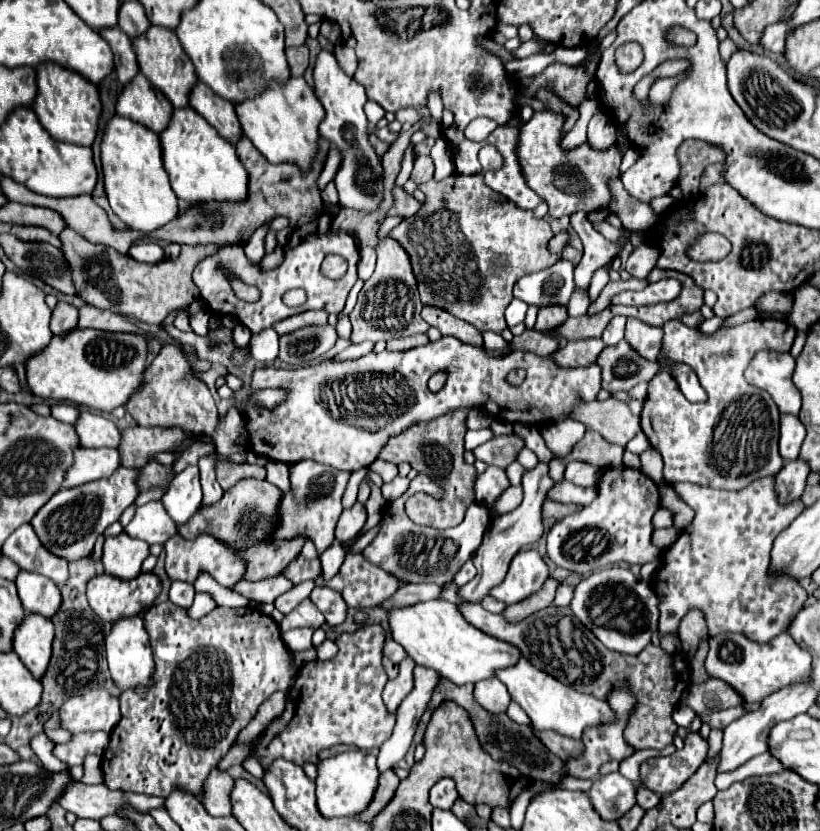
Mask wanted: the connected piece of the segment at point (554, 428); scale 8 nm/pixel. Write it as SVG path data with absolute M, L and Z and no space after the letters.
M562 420L558 424L548 424L540 428L540 436L546 446L556 456L568 456L570 450L584 438L586 426L576 420Z

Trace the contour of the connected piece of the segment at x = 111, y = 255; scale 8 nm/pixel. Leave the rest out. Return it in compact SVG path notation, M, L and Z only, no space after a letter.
M64 228L62 236L62 254L68 262L72 284L76 296L86 304L92 304L100 310L110 310L116 314L132 316L146 324L162 324L164 318L176 310L184 308L198 298L198 288L192 282L192 270L206 256L222 250L222 246L182 246L180 256L174 260L162 260L158 264L136 262L126 254L118 254L114 248L104 244L92 244L72 228Z

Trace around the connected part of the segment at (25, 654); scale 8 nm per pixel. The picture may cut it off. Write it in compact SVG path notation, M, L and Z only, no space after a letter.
M26 614L14 634L14 652L36 680L42 680L50 664L54 642L54 624L38 614Z

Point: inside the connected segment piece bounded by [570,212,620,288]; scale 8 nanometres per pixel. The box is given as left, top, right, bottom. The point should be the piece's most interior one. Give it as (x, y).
(597, 250)

